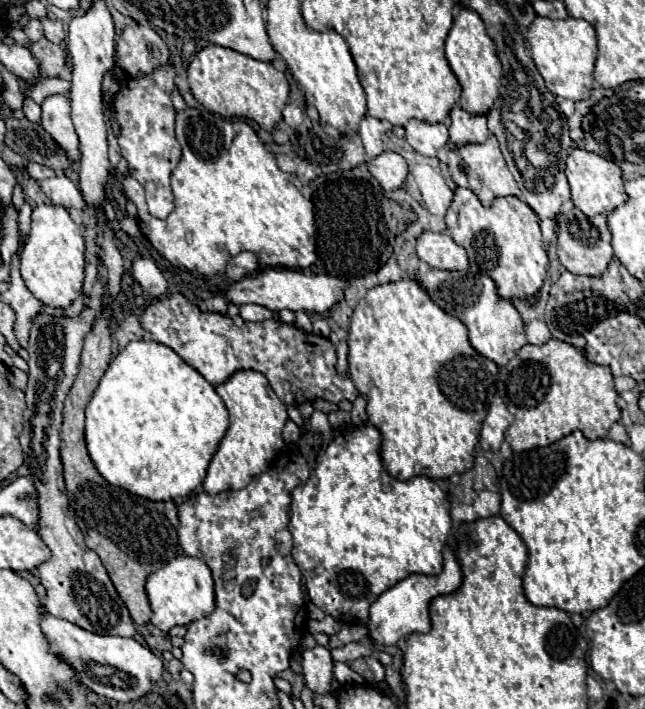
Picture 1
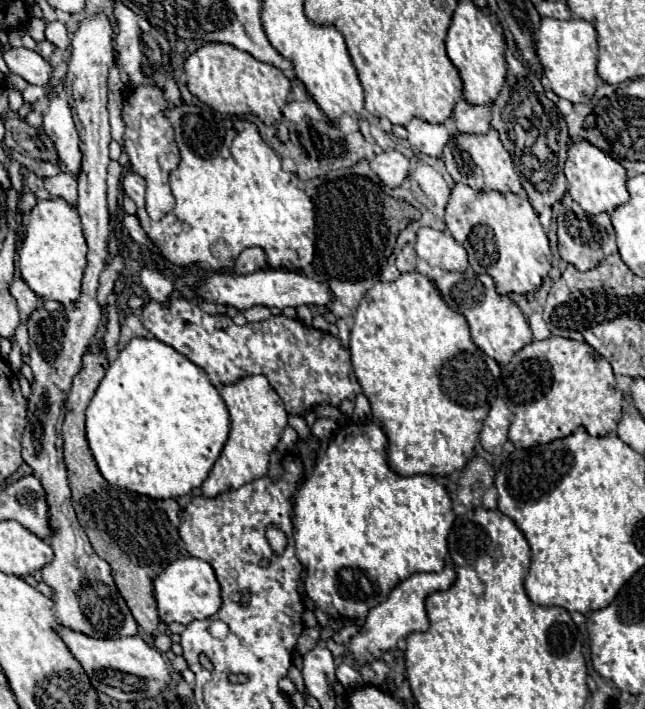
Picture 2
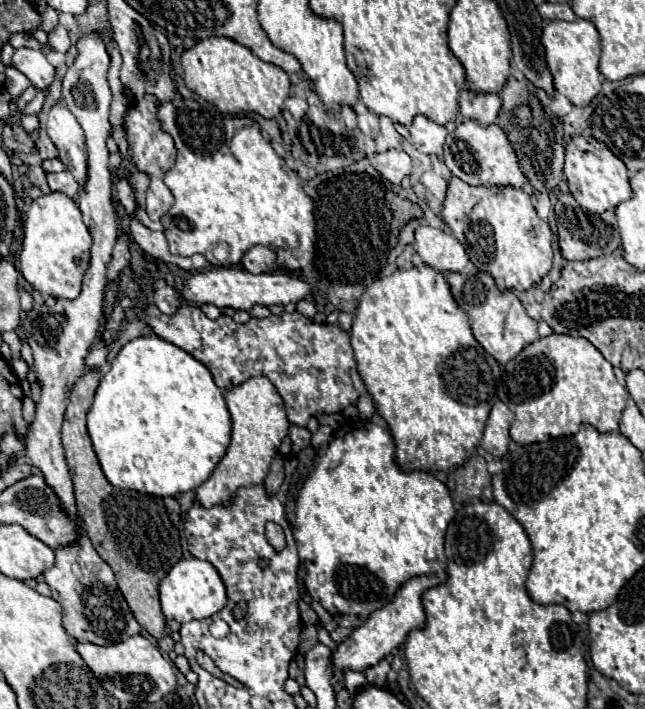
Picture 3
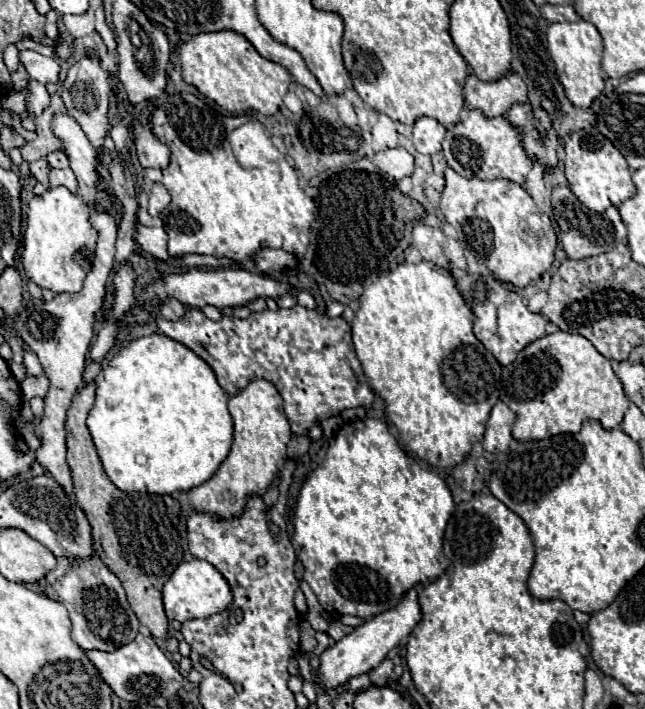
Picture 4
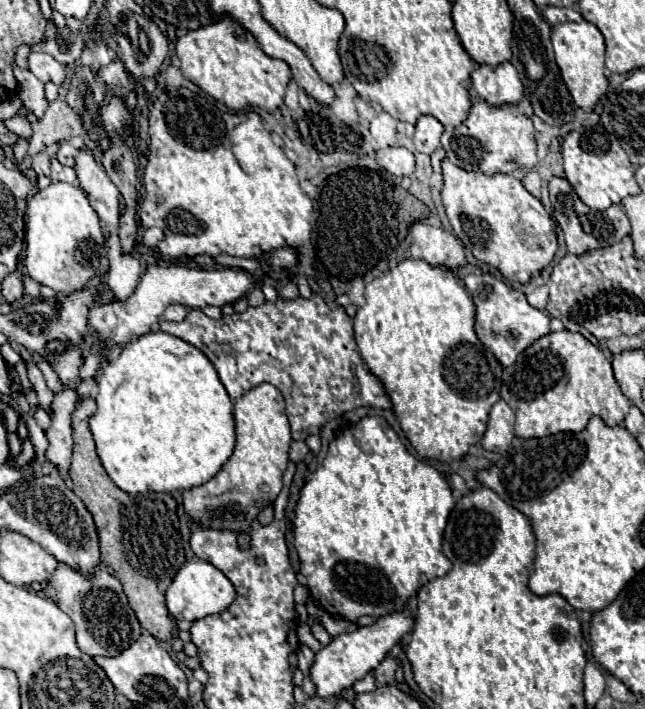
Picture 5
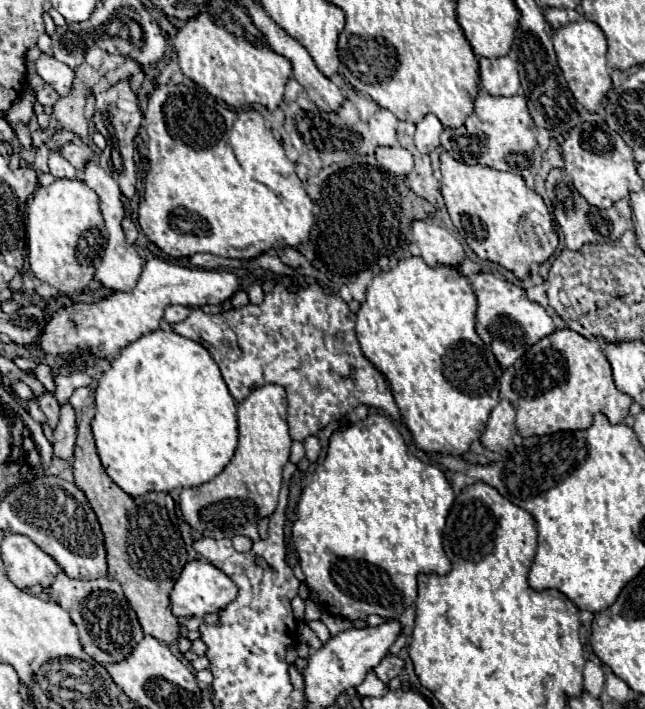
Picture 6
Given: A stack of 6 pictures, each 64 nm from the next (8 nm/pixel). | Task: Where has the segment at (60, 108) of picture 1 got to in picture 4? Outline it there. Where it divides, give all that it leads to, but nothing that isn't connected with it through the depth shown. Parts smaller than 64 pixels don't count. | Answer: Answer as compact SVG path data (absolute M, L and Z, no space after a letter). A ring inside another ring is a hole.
M62 112L52 118L52 132L62 142L62 150L66 152L66 156L70 160L70 168L76 174L78 194L88 202L98 200L106 210L110 210L112 192L96 190L96 180L98 180L96 156L94 156L94 148L90 146L86 134L82 132L80 124L70 114Z

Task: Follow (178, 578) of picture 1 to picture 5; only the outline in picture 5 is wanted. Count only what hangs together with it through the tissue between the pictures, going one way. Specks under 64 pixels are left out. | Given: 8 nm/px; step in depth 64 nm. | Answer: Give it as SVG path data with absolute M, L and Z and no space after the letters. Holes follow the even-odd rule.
M190 560L184 562L172 584L166 590L166 608L174 620L200 620L210 614L218 614L226 610L236 598L232 582L210 562L206 560Z

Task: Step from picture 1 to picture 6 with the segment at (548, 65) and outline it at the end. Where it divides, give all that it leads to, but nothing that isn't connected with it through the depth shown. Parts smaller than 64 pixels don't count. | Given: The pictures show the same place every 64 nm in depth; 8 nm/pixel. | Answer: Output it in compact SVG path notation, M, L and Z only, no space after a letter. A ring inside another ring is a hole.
M580 20L580 22L560 26L554 32L554 50L558 56L558 64L562 68L562 74L576 102L582 104L588 112L596 112L602 98L612 86L610 72L606 66L606 36L600 30L600 26L596 26L590 20Z

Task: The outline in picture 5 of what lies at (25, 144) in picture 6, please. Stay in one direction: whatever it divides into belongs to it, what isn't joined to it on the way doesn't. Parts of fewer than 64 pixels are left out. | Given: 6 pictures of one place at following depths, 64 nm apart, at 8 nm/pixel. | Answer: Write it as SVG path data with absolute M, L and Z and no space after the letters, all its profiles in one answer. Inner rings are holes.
M26 116L8 118L8 120L4 120L4 124L6 124L8 130L12 130L14 134L18 134L20 138L26 138L28 140L32 136L32 126L30 126L30 122L28 122Z

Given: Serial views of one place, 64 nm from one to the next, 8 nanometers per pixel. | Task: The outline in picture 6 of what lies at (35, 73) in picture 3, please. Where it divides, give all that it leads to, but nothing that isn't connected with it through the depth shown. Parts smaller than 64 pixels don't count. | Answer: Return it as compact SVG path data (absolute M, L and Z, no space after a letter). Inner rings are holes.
M42 52L40 58L34 62L34 66L36 66L38 76L46 84L54 86L54 90L58 94L64 96L64 94L70 92L70 86L72 86L72 80L74 80L74 72L66 64L58 62L54 56L48 56L48 54Z

